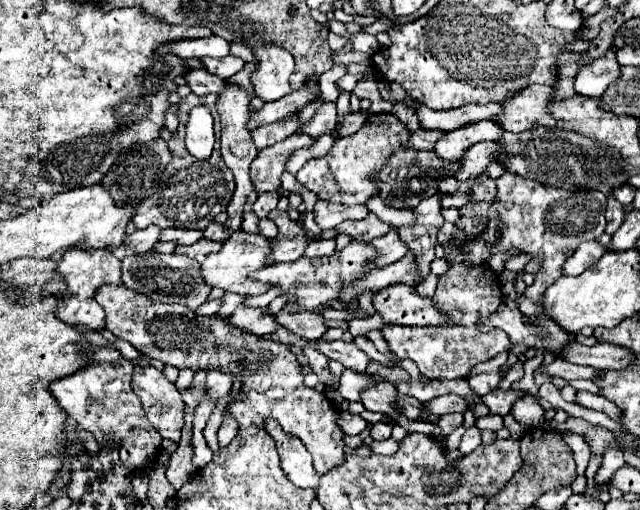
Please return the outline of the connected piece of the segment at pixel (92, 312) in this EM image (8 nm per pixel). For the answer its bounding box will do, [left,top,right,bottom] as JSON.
[56,248,122,330]

